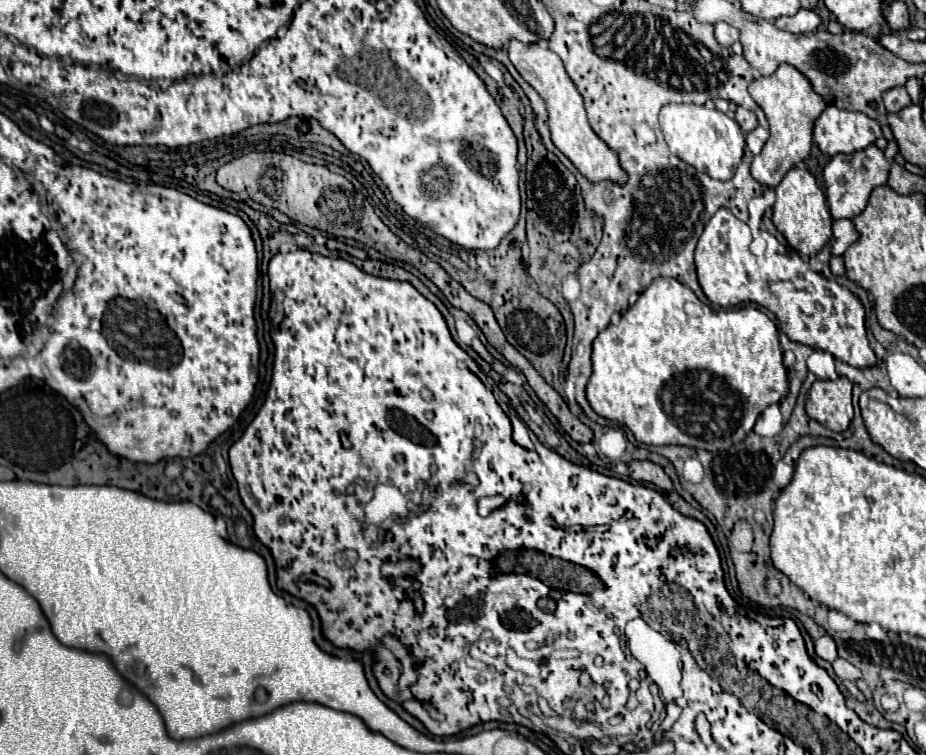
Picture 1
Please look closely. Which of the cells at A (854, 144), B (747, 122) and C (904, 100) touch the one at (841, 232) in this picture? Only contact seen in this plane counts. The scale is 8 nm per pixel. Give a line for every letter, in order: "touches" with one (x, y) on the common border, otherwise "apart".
A: apart
B: apart
C: apart

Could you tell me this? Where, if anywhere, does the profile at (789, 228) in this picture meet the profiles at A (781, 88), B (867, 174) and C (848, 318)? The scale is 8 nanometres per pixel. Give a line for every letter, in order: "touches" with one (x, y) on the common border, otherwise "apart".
A: touches (785, 174)
B: touches (828, 206)
C: touches (792, 249)

